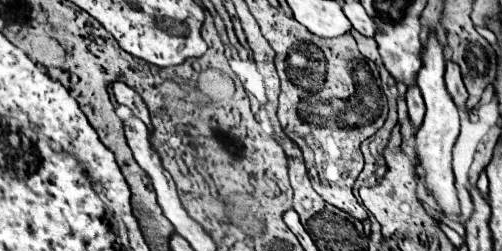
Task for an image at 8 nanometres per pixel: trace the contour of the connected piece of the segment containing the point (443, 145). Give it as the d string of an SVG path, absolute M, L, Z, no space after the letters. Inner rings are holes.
M430 30L426 46L420 54L422 66L416 74L416 86L422 90L422 98L426 104L426 116L424 122L414 138L412 150L416 160L420 162L420 168L424 172L424 182L430 192L430 196L436 200L440 210L444 214L460 214L460 200L458 200L458 190L454 186L454 172L452 172L452 148L460 132L460 114L458 108L448 96L448 90L444 86L444 56L442 56L442 46L436 40L434 30Z

